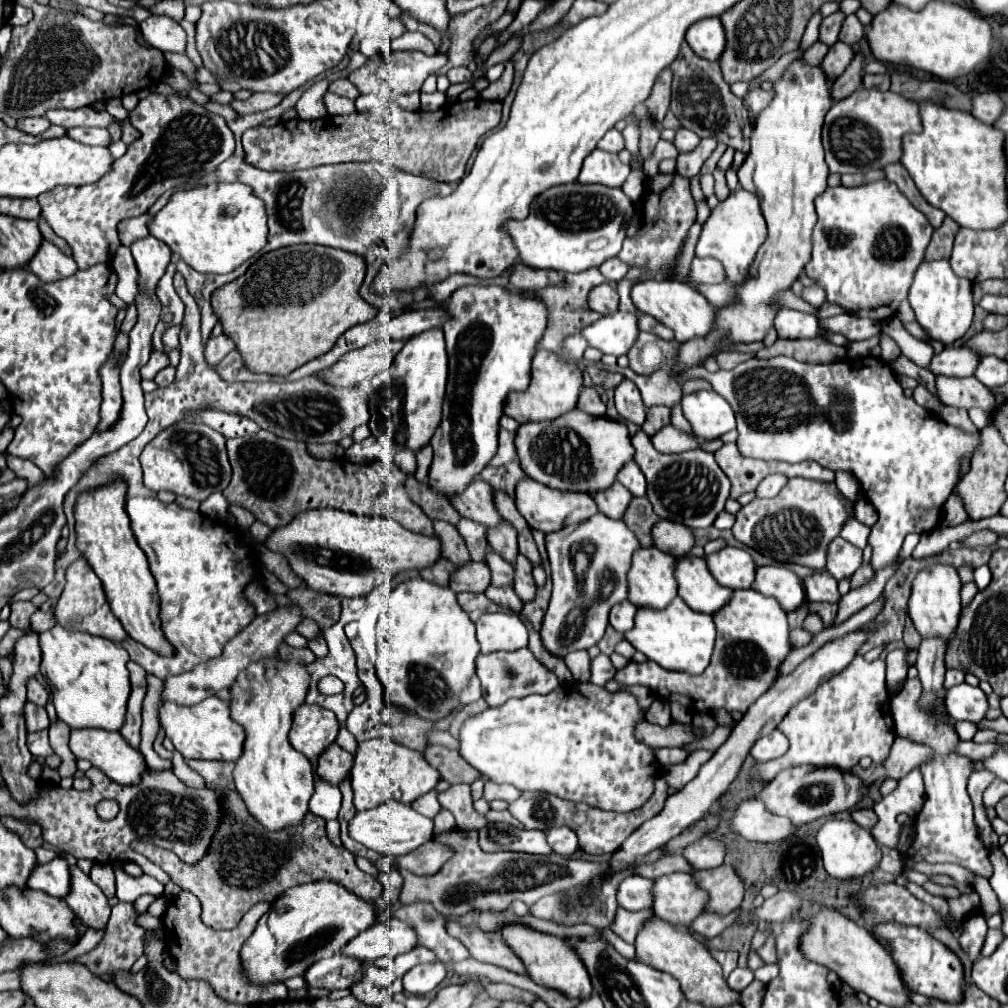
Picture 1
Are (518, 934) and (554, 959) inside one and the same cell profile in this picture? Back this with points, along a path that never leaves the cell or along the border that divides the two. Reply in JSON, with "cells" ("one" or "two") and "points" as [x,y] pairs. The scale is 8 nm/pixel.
{"cells":"one","points":[[536,946]]}

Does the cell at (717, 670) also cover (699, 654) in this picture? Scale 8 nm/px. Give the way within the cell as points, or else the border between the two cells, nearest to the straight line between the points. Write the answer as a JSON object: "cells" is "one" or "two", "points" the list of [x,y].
{"cells":"two","points":[[647,660],[655,661],[664,669],[683,671],[691,673],[693,676],[703,674],[706,667],[710,664],[717,635],[716,626],[711,614]]}

